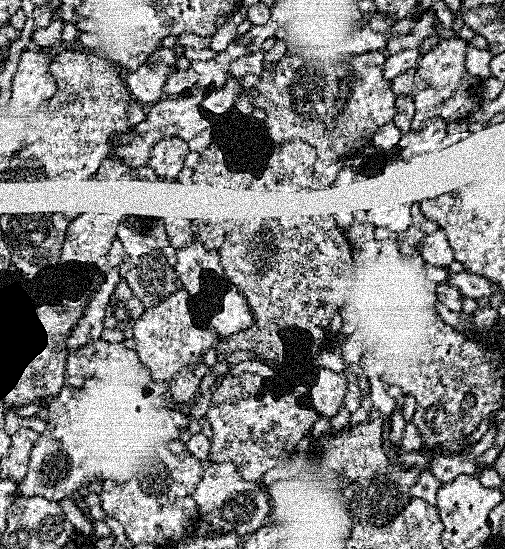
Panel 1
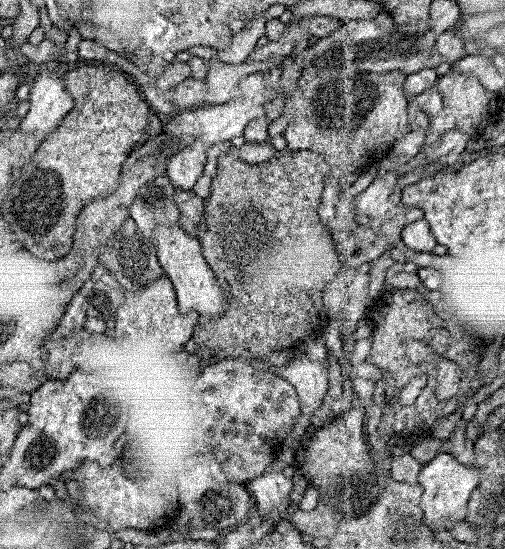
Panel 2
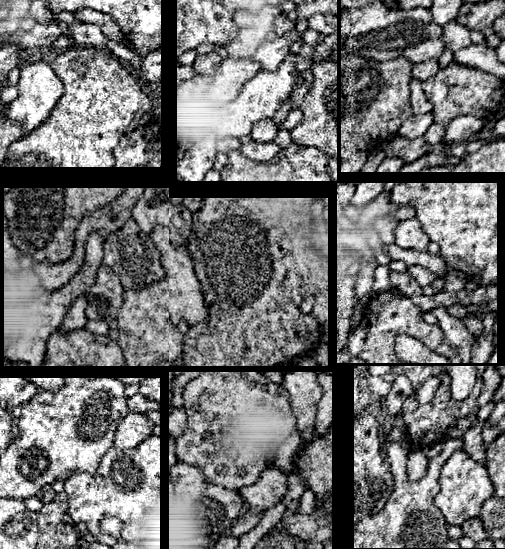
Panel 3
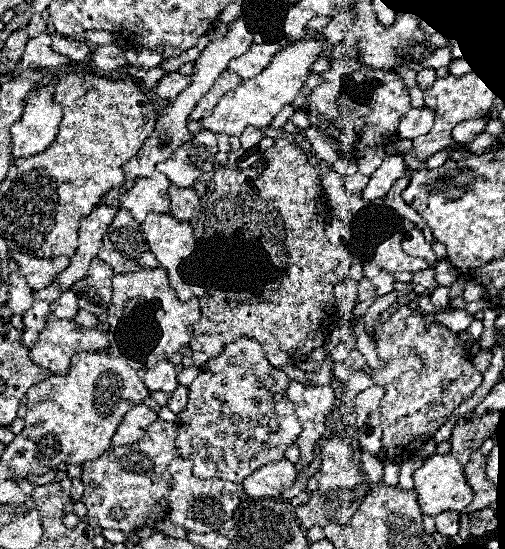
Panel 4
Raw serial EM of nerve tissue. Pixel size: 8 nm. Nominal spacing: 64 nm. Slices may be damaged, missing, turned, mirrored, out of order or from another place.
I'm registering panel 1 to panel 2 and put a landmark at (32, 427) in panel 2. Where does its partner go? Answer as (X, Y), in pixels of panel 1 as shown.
(49, 436)

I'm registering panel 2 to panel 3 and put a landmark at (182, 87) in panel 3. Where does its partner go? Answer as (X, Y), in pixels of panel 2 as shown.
(174, 90)

